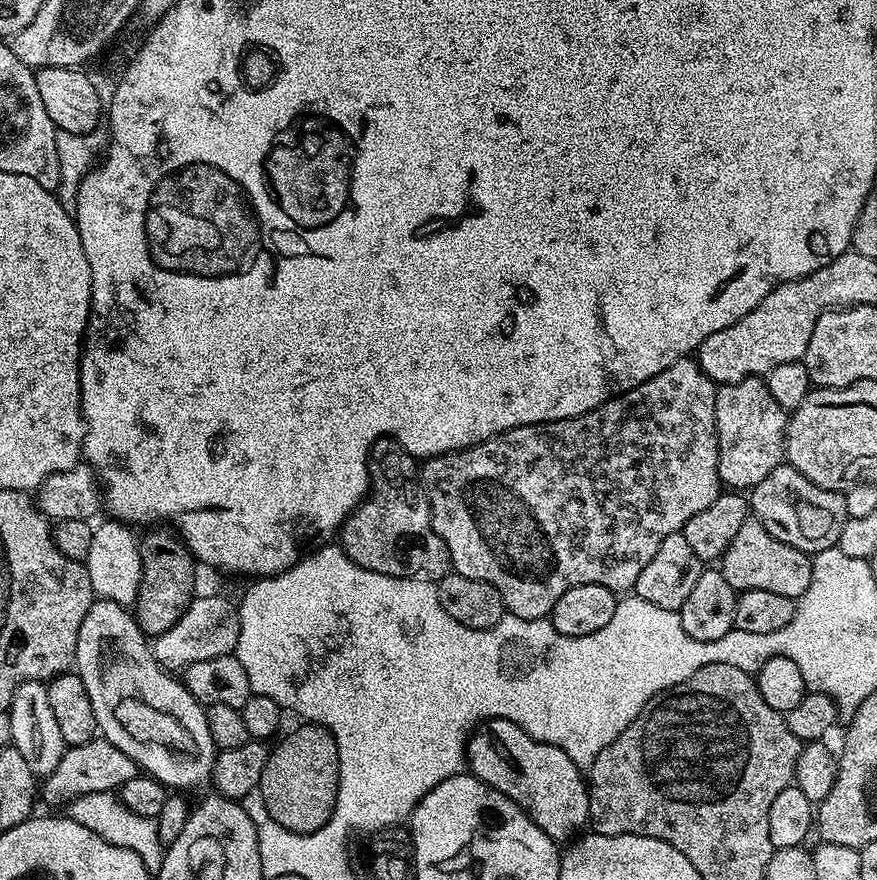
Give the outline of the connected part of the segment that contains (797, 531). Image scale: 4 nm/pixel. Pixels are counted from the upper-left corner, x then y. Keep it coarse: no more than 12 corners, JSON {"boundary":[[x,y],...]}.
{"boundary":[[786,462],[751,489],[750,512],[786,546],[837,547],[841,493]]}

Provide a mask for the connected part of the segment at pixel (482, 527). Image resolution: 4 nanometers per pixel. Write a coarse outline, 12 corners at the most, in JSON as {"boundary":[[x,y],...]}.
{"boundary":[[695,359],[427,457],[451,571],[545,619],[722,494]]}

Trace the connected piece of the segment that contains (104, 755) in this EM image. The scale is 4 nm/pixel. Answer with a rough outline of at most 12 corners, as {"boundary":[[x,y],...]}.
{"boundary":[[93,738],[65,747],[43,777],[42,800],[116,792],[138,774],[118,746]]}

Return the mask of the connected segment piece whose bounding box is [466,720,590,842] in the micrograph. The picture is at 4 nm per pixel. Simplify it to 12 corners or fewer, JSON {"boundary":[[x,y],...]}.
{"boundary":[[514,722],[466,741],[471,775],[554,841],[589,823],[585,773]]}

